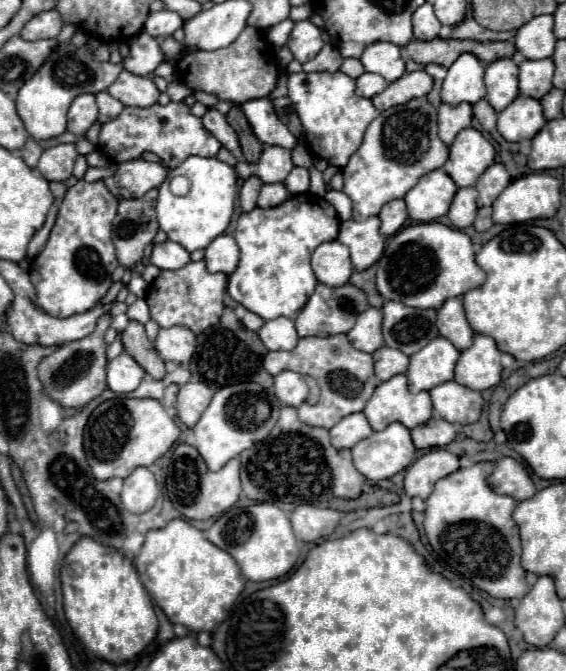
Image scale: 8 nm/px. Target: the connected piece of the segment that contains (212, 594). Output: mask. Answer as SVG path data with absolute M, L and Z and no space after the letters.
M183 518L171 520L165 528L149 530L133 562L143 586L169 622L183 624L191 632L211 632L219 626L245 586L237 562L233 562L225 550L213 546L201 530Z

